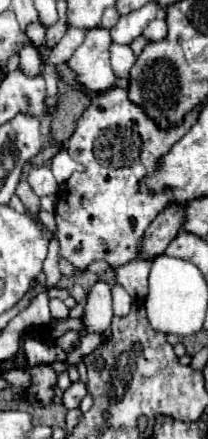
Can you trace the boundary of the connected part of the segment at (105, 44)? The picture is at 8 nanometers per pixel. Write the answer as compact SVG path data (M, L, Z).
M104 27L90 29L84 43L66 61L68 67L76 73L76 83L80 87L92 93L102 93L114 87L116 75L108 59L110 43L112 39L108 29Z

